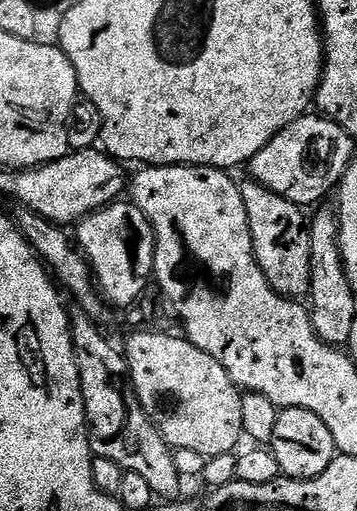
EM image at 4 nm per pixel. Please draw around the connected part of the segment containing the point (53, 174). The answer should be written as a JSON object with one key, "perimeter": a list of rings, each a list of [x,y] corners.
{"perimeter":[[[98,146],[80,148],[71,151],[69,154],[61,156],[59,160],[51,160],[47,164],[37,165],[35,174],[31,180],[26,180],[22,184],[22,196],[50,222],[63,222],[62,220],[81,221],[83,216],[87,216],[107,204],[117,201],[122,191],[127,191],[128,180],[122,177],[122,168],[106,152],[101,152]]]}

